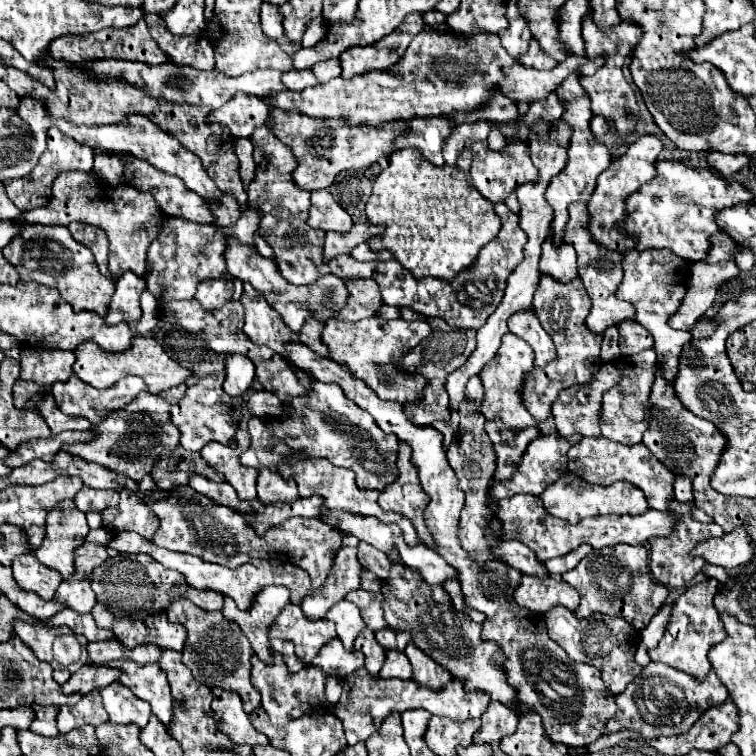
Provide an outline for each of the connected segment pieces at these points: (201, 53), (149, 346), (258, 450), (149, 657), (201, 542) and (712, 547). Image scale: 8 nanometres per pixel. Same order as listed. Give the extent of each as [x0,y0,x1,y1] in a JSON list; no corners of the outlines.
[[145,14,215,70],[73,336,193,394],[241,378,399,490],[125,644,163,664],[147,486,341,592],[691,526,755,568]]

